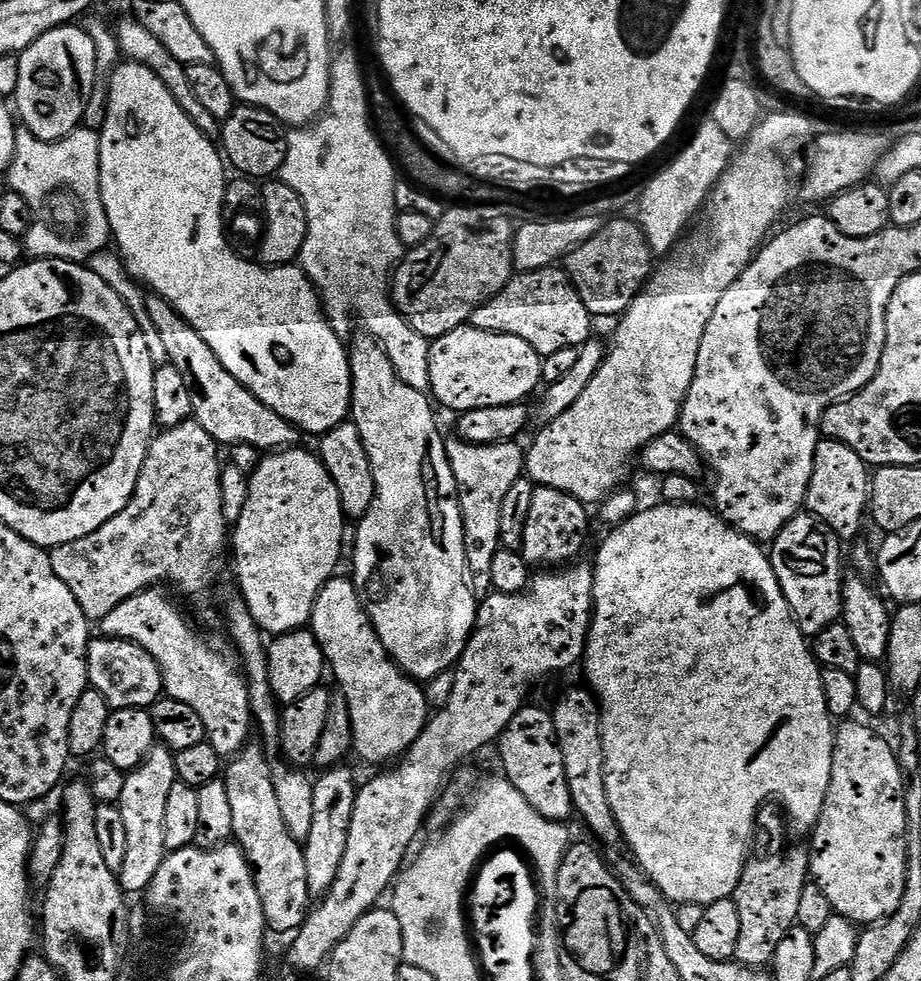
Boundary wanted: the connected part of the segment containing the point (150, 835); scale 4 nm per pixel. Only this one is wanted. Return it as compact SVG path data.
M163 746L153 748L151 754L124 777L122 798L118 802L118 807L122 814L122 822L126 822L126 862L122 862L118 879L125 893L132 894L135 888L146 890L150 886L154 874L158 874L158 866L162 866L166 855L164 811L166 811L166 801L170 794L170 786L174 786L177 783L175 755L171 748Z

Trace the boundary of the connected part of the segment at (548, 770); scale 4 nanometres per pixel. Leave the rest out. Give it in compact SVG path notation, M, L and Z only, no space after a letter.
M525 706L518 710L514 718L510 718L510 726L500 736L500 764L502 775L530 806L543 818L559 822L568 822L574 816L572 799L570 798L570 782L566 782L566 762L562 762L562 750L556 741L556 731L551 711L544 708Z

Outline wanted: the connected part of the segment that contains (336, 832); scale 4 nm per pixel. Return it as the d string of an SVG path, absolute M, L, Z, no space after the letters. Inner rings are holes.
M348 766L327 769L320 776L313 783L313 823L310 835L303 843L307 885L313 900L324 897L337 880L338 869L345 857L346 845L349 842L350 819L353 817L358 791L358 780L355 780Z

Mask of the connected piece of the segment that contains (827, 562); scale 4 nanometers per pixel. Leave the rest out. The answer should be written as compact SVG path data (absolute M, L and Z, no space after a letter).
M811 514L795 516L771 541L772 569L805 638L815 638L822 630L826 630L826 626L841 619L846 560L840 557L840 548L842 542L834 530L830 530L826 522Z

